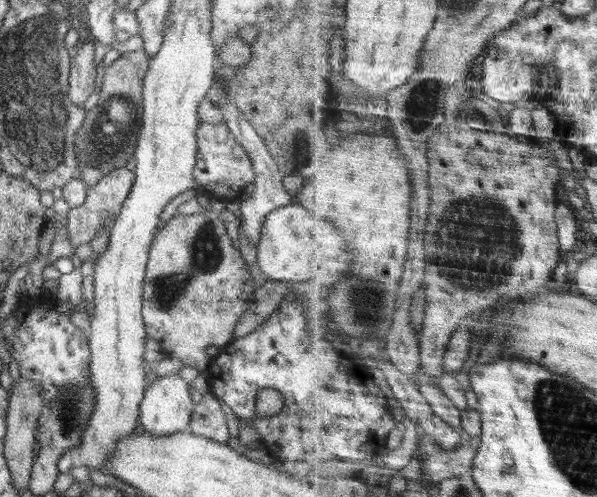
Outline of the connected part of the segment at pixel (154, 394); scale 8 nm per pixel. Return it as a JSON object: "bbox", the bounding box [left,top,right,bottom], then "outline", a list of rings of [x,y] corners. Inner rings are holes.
{"bbox":[140,374,193,436],"outline":[[[178,374],[160,376],[144,390],[144,398],[140,403],[140,423],[144,430],[155,436],[172,435],[178,432],[190,432],[190,416],[193,404],[190,397],[190,384]]]}

